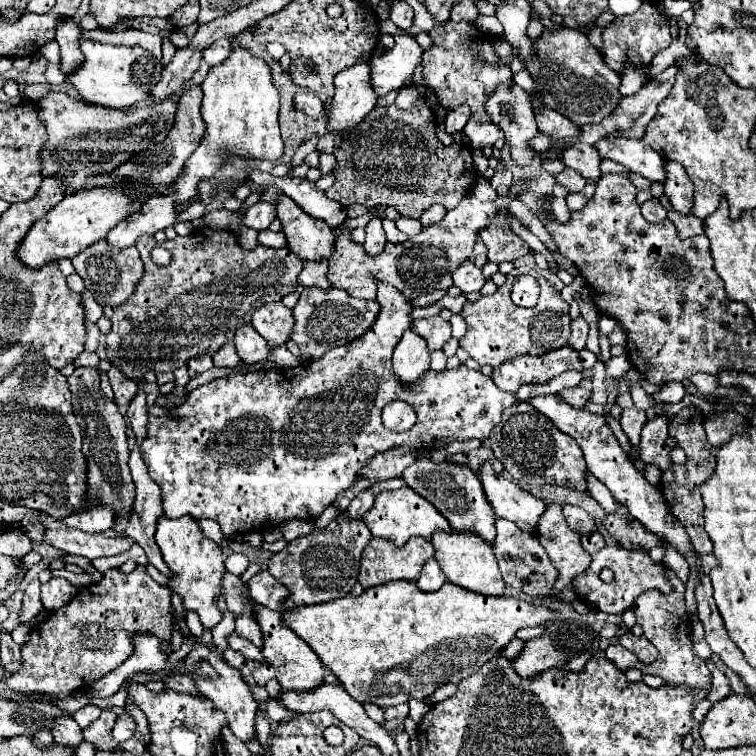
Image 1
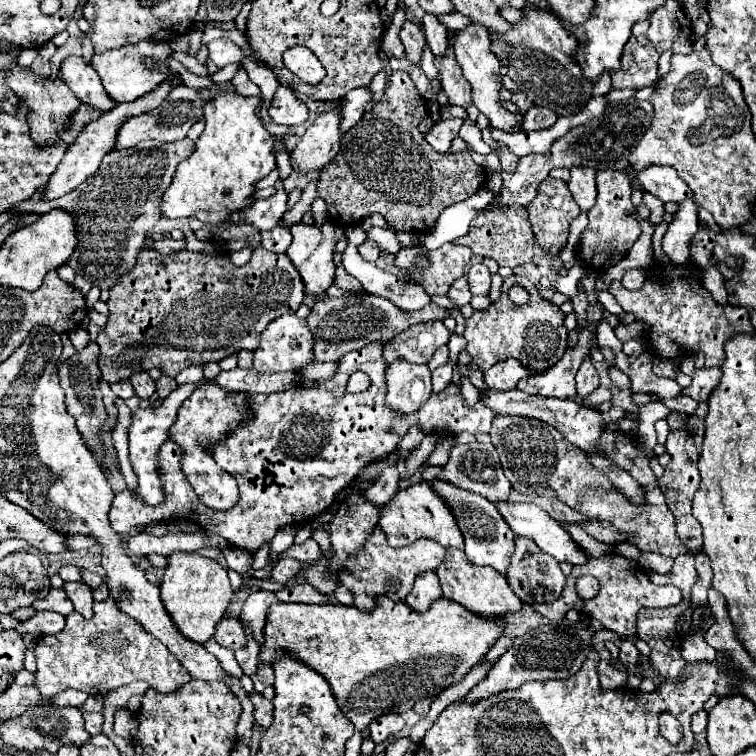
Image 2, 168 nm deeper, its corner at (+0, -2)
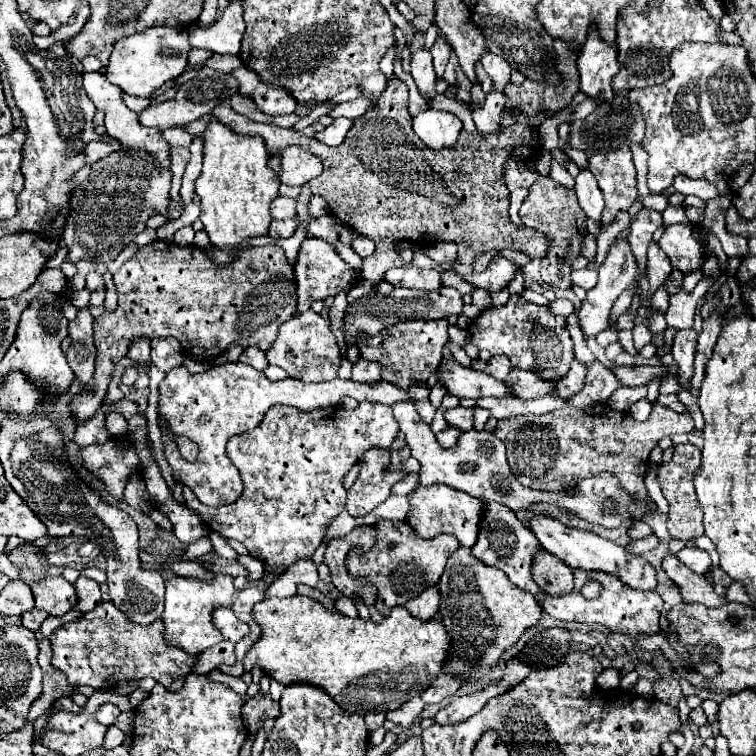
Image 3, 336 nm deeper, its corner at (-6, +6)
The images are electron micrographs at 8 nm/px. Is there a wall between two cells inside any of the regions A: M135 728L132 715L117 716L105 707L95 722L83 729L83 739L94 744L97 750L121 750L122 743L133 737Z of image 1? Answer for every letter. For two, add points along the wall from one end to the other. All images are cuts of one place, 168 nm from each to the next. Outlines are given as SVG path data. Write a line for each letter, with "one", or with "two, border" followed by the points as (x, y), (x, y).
A: two, border (117, 716), (111, 730), (111, 736), (120, 745)

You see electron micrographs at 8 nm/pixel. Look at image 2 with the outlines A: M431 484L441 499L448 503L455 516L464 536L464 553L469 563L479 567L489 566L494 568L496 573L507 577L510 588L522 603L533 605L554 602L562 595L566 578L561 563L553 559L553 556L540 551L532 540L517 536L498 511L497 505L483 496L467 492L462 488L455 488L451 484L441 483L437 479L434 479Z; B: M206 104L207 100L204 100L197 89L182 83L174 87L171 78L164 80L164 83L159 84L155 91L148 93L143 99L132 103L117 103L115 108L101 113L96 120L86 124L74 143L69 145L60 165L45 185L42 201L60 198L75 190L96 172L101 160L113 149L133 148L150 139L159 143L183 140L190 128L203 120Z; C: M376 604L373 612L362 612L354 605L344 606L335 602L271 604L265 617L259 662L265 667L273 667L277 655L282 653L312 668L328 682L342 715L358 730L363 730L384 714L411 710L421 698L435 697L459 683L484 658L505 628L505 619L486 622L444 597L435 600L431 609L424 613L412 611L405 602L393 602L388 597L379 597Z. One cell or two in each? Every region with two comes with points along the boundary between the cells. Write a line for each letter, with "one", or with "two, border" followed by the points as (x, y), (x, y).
A: two, border (517, 536), (514, 541), (509, 564), (506, 568), (507, 576)
B: two, border (173, 86), (152, 111), (133, 115), (123, 123), (115, 137), (115, 148)
C: one

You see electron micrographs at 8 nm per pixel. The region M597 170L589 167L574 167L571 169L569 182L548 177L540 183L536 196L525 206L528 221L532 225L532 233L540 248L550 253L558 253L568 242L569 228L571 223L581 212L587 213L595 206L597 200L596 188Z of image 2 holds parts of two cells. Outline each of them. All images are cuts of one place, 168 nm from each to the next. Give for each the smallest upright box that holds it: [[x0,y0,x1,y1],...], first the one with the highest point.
[[567,167,597,213],[525,177,581,254]]

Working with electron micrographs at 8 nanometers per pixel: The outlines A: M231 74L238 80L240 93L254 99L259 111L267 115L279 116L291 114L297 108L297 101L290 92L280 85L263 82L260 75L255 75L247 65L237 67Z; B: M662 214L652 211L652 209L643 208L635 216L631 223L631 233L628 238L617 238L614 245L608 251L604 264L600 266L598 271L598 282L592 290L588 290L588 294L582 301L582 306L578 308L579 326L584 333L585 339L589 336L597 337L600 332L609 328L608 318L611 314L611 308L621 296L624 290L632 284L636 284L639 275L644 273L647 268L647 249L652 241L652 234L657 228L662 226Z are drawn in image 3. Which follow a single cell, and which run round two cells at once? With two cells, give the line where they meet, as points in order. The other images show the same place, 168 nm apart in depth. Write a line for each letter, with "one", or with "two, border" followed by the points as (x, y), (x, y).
A: one
B: two, border (627, 238), (630, 250), (638, 266), (639, 274)

